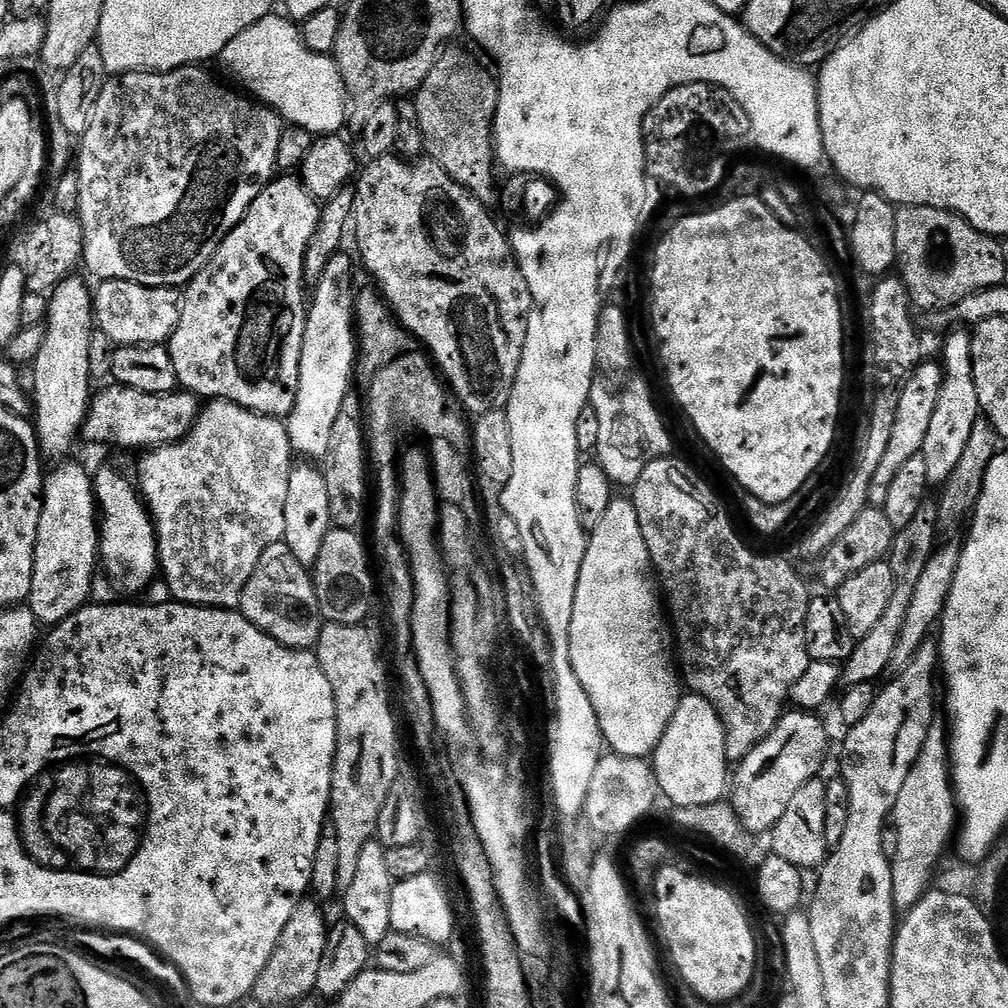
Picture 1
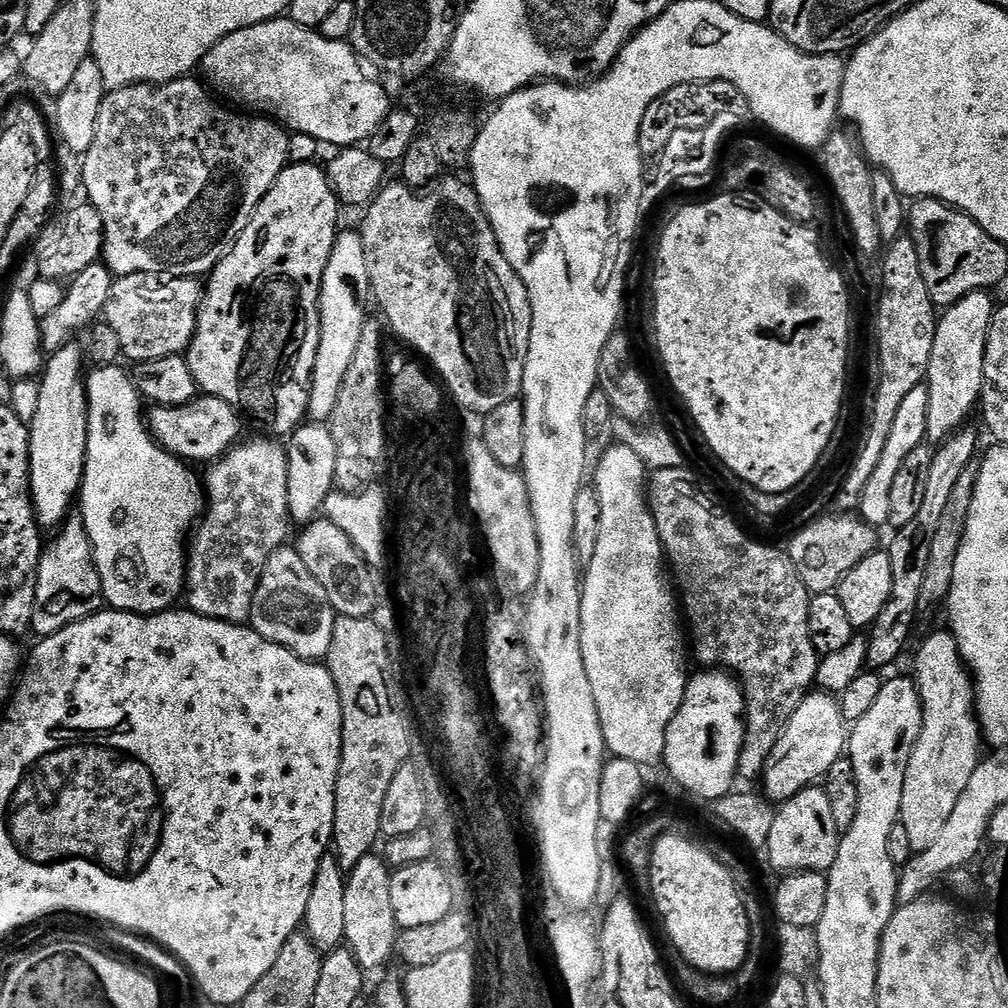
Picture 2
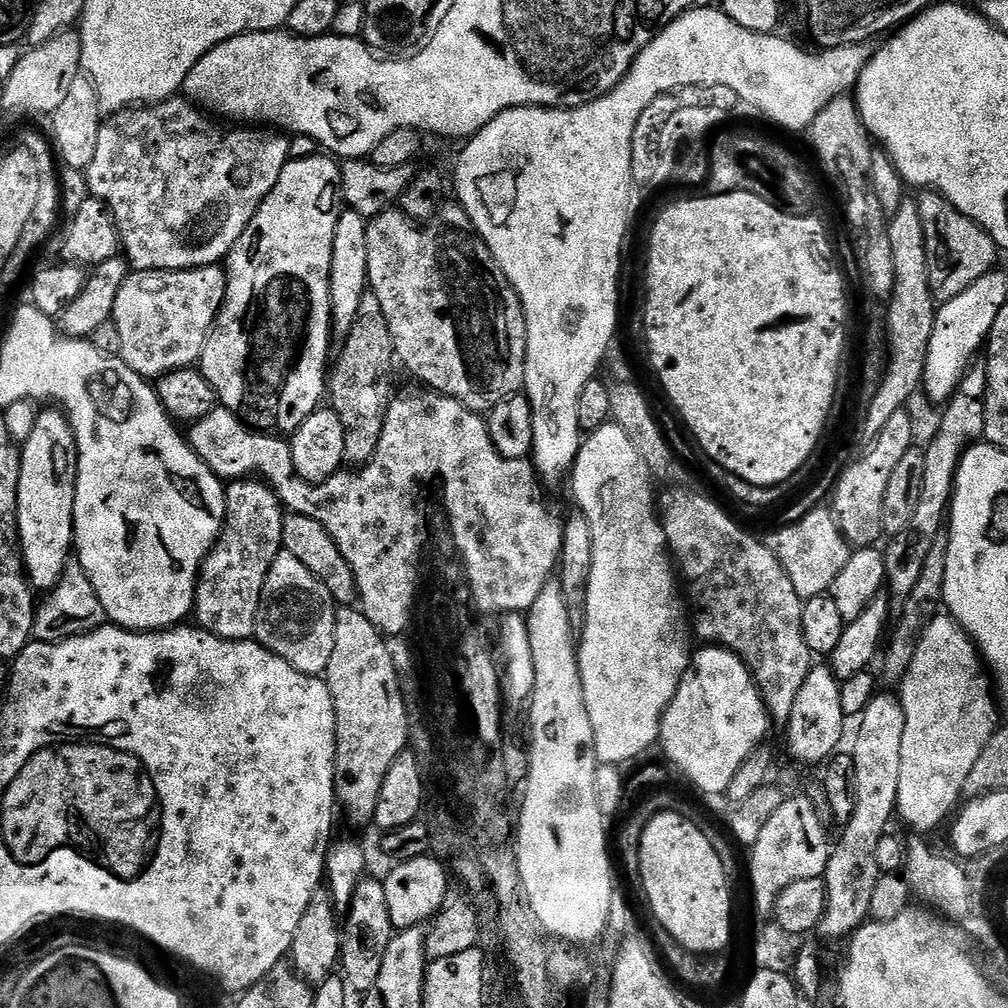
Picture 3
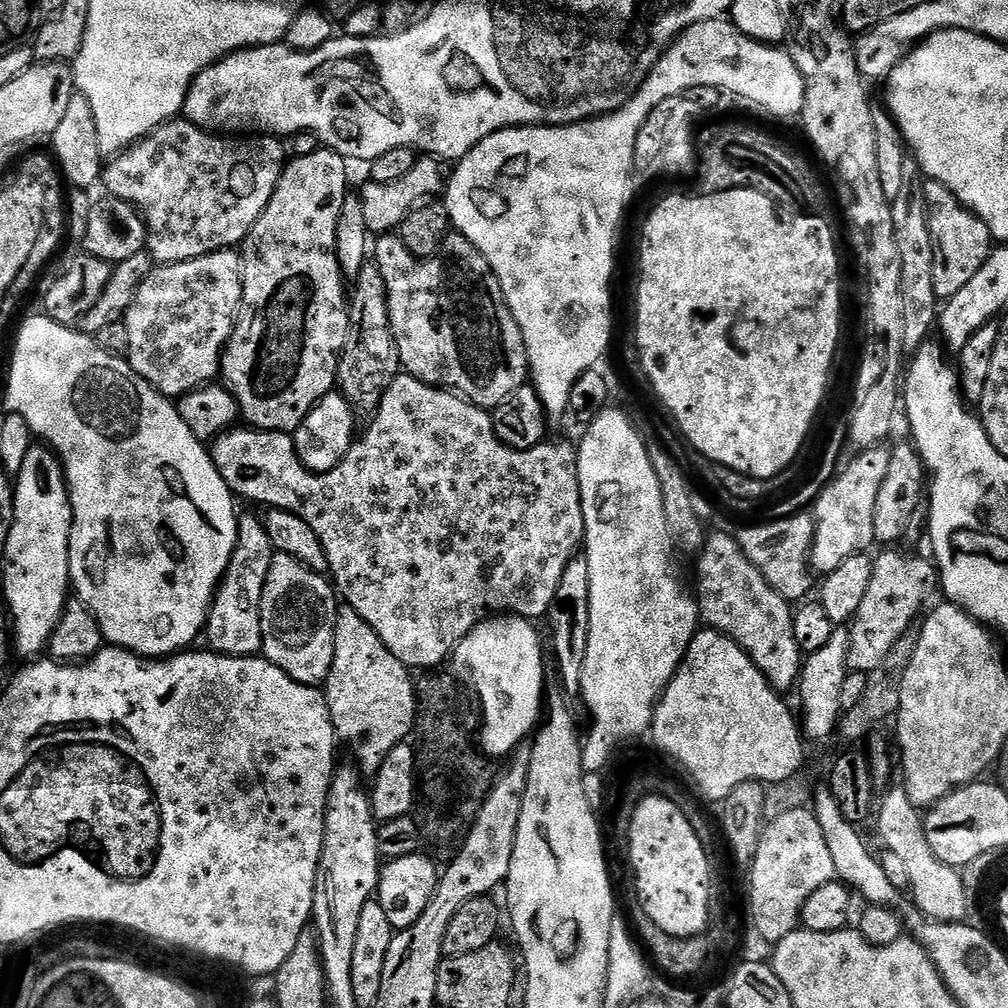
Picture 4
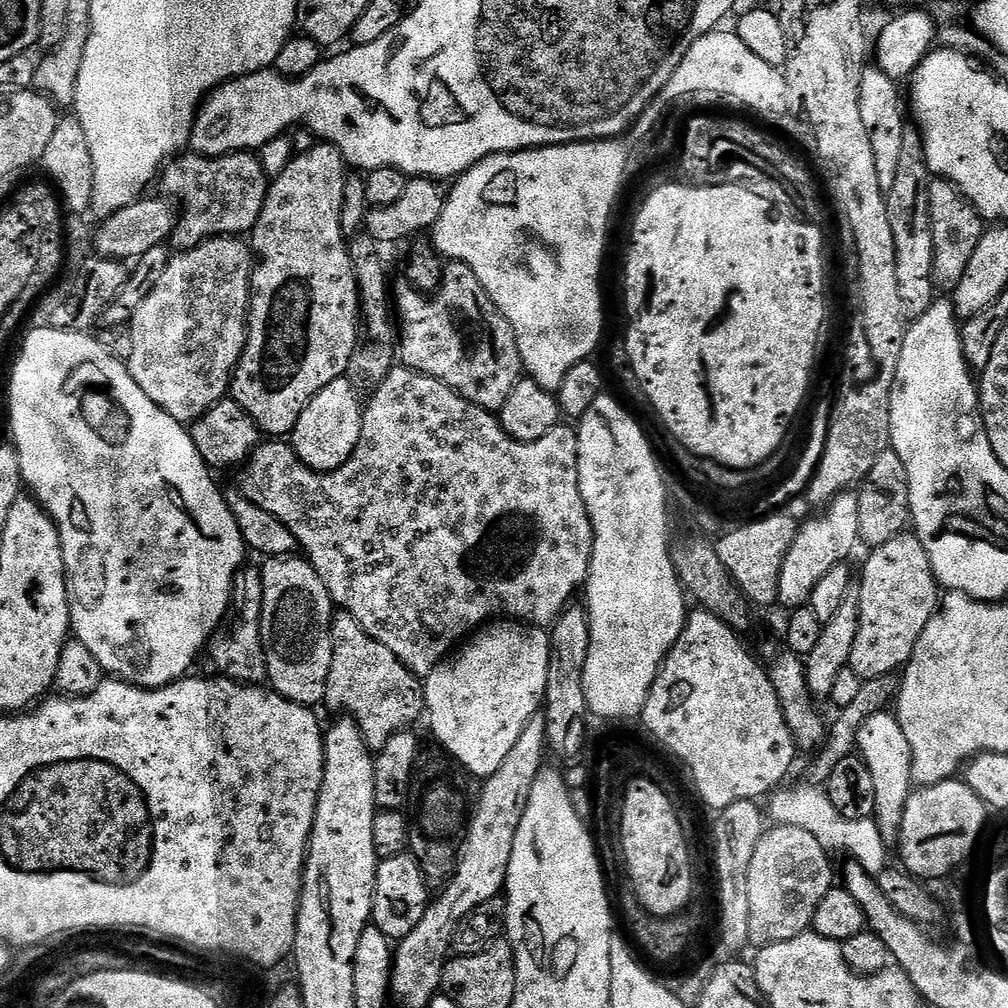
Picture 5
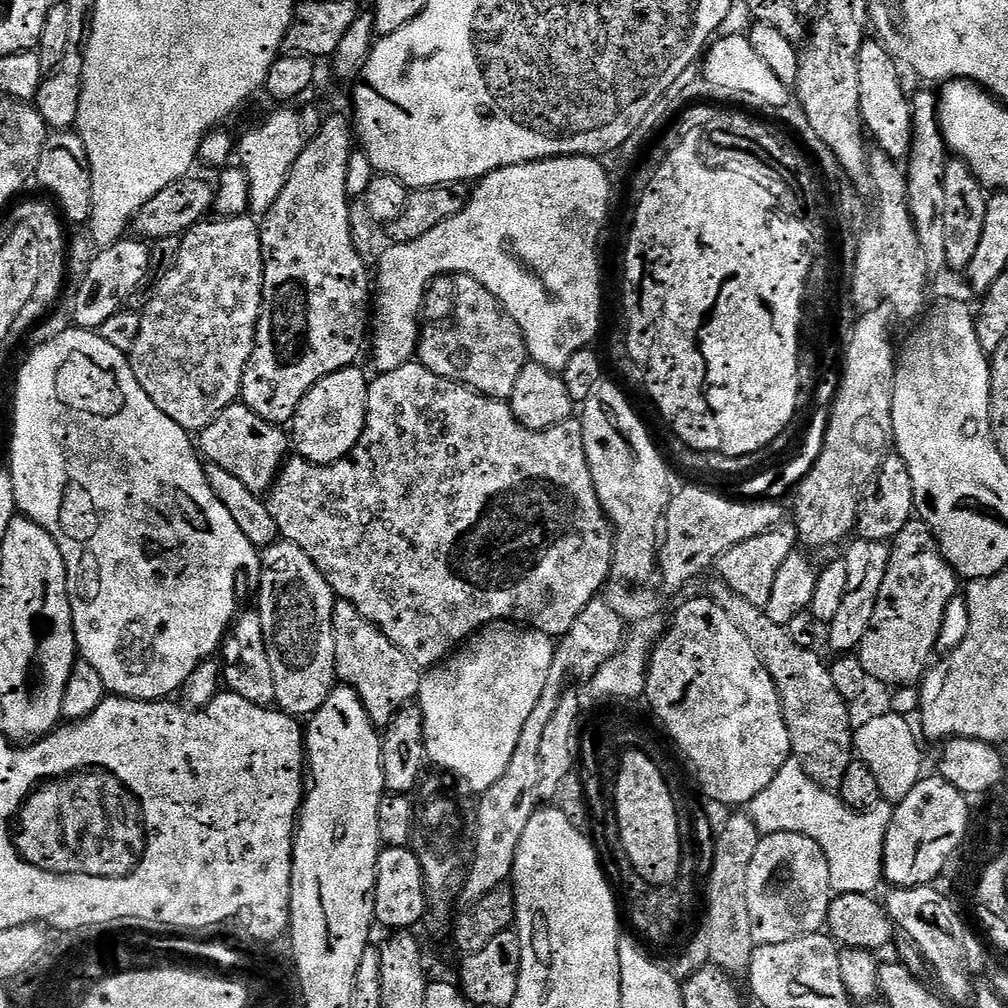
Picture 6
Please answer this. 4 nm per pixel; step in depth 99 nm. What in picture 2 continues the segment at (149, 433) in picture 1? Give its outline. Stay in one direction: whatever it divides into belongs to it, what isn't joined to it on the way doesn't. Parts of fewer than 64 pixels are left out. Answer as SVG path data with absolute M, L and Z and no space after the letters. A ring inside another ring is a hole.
M200 394L188 404L156 406L152 410L150 432L156 443L165 452L185 462L193 462L192 460L215 462L236 447L241 439L242 420L232 420L232 414L237 409L220 397Z

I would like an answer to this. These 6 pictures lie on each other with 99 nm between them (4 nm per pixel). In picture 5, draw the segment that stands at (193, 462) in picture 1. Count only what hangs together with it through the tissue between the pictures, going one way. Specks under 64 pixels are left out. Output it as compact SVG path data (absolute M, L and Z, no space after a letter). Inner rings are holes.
M241 567L232 584L232 603L230 611L210 644L220 657L216 664L223 675L241 682L260 682L268 674L268 653L264 650L260 619L262 618L262 594L264 593L264 574L259 567Z

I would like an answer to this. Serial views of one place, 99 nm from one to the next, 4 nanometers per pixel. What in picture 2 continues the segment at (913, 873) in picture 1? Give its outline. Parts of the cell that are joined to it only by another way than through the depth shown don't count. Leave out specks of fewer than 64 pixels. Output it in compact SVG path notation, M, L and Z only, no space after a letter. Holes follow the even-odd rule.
M943 631L926 637L916 656L914 679L920 690L920 702L924 705L924 721L918 742L910 754L910 762L906 766L906 782L902 786L902 806L898 821L906 828L913 853L924 852L938 839L942 826L946 826L950 814L954 814L954 806L958 806L958 798L962 798L962 790L966 790L966 782L970 782L970 774L974 774L982 759L982 729L974 703L974 681L964 661L960 659L955 636L951 631Z

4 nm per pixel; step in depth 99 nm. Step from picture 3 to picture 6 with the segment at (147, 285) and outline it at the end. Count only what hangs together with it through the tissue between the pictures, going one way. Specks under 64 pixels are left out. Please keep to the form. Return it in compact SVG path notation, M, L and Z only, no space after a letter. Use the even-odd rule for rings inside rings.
M248 214L212 219L205 219L194 225L189 232L184 233L180 253L173 268L159 277L160 285L157 286L152 301L149 299L143 305L140 312L142 330L138 332L138 342L134 342L134 350L130 354L134 378L138 378L142 390L146 390L146 394L150 394L150 402L154 402L154 406L158 406L158 410L162 410L162 414L166 414L166 418L174 418L174 422L178 422L178 426L185 428L189 434L201 433L227 407L241 399L242 378L256 345L256 327L260 324L260 307L264 304L264 255L262 254L259 223Z

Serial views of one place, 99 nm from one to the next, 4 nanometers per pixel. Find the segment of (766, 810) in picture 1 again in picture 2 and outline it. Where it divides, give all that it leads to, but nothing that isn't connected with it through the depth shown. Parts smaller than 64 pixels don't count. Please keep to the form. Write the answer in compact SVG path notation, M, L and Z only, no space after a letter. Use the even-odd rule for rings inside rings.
M823 690L816 691L805 696L798 710L794 710L778 738L778 746L770 750L762 777L762 792L769 801L783 802L813 787L845 755L850 728L840 713L837 697Z

